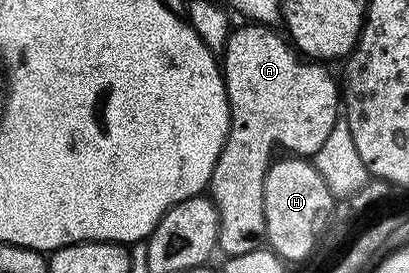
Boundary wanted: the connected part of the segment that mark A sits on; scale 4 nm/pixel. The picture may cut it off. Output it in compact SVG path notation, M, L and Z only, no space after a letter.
M253 22L243 26L247 27L236 26L232 30L221 52L221 70L231 110L231 124L209 184L209 198L215 202L219 214L218 250L223 251L224 256L249 253L264 246L267 230L263 186L267 168L271 166L276 154L275 146L279 139L287 135L287 123L291 123L292 129L303 135L315 135L313 143L318 148L329 141L329 133L333 133L336 123L341 119L341 87L336 76L334 79L323 68L326 66L322 62L308 61L297 53L296 48L282 34L279 36L270 26Z

